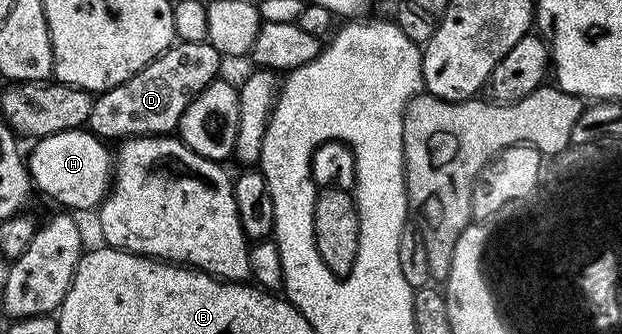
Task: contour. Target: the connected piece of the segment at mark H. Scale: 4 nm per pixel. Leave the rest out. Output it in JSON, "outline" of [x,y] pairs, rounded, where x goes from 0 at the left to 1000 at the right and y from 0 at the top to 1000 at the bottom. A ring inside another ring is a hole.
{"outline":[[[121,383],[63,410],[50,461],[43,464],[42,500],[61,575],[101,611],[101,626],[156,626],[178,563],[183,524],[183,473],[172,428],[138,383]],[[175,443],[175,449],[172,446]]]}

